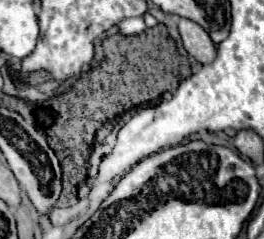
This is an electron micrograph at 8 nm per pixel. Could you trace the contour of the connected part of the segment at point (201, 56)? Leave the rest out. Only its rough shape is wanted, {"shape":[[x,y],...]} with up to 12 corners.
{"shape":[[181,18],[183,46],[201,64],[215,60],[217,48],[193,20]]}

